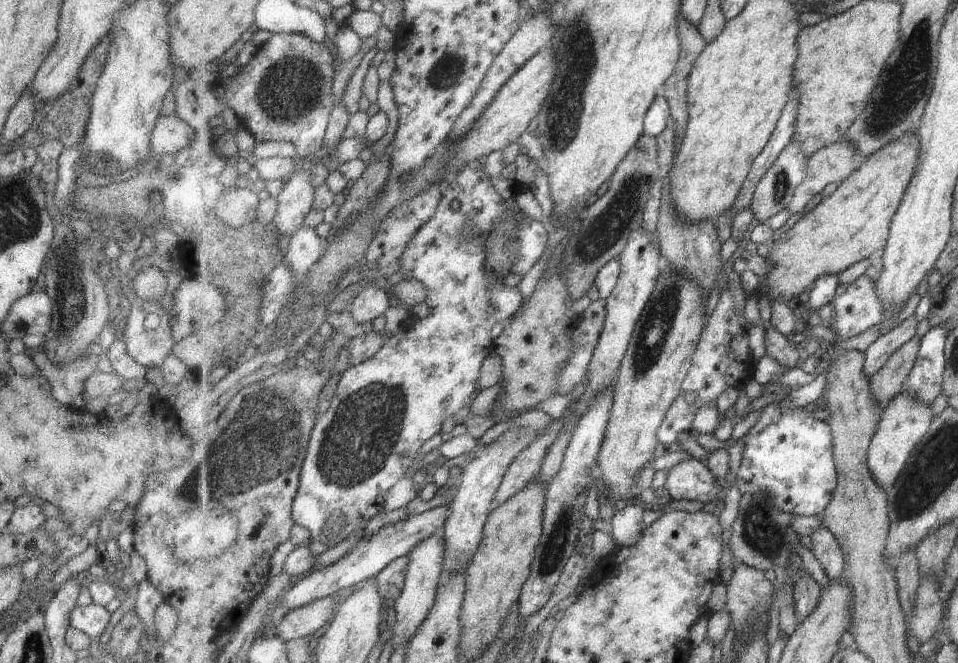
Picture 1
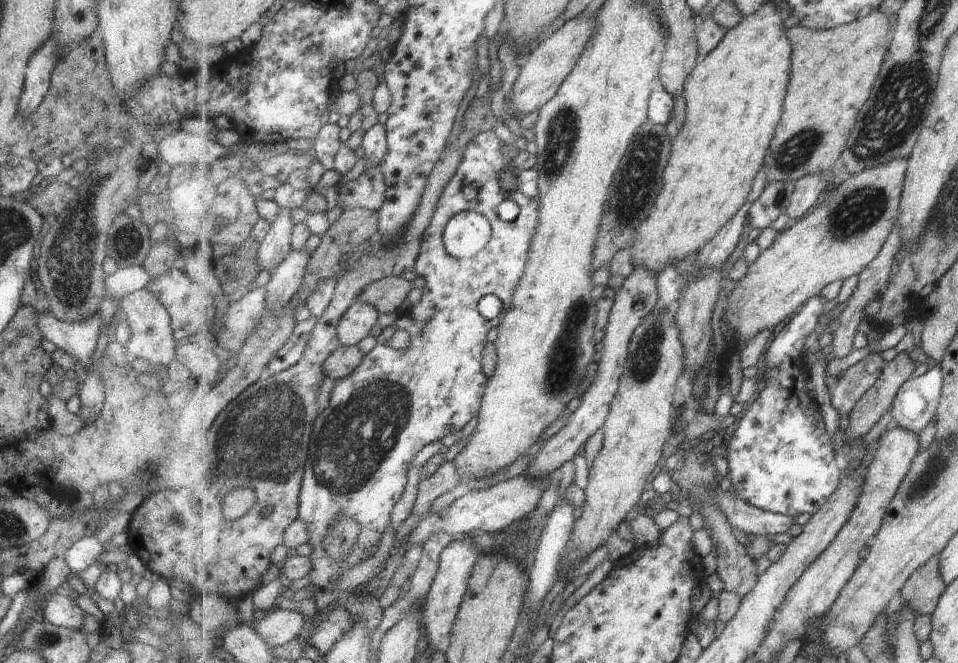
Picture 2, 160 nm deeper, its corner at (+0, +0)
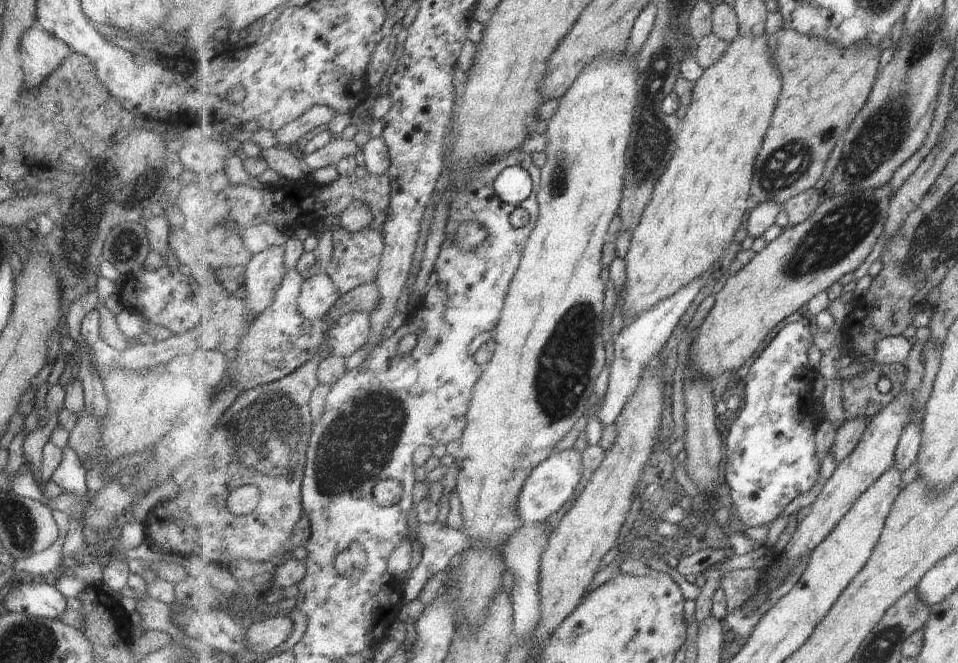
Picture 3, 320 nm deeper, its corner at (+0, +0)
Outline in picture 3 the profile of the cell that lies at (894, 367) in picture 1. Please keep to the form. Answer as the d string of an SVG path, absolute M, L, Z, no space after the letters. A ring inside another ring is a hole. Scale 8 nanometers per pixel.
M857 418L857 420L846 421L835 438L835 444L831 448L831 456L835 458L835 462L839 465L853 454L855 448L859 446L859 442L863 440L863 434L869 428L870 418Z

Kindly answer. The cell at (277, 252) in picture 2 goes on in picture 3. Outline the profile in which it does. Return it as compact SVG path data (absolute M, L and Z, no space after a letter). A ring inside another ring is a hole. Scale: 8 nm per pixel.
M275 244L253 256L253 262L246 267L245 289L247 314L257 319L275 300L275 292L287 275L285 267L286 244Z

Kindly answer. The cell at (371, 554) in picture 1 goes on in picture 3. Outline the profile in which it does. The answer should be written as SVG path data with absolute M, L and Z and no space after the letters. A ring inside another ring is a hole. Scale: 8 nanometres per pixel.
M577 449L555 451L529 474L527 482L523 484L519 504L517 504L517 514L524 525L533 526L535 522L550 518L572 499L581 482L581 472L583 472L581 454L582 452Z

